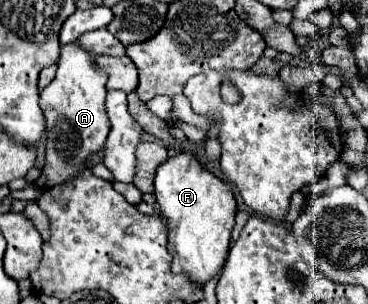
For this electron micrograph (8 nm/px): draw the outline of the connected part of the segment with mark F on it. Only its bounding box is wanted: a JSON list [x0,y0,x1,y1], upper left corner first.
[155,151,235,287]

